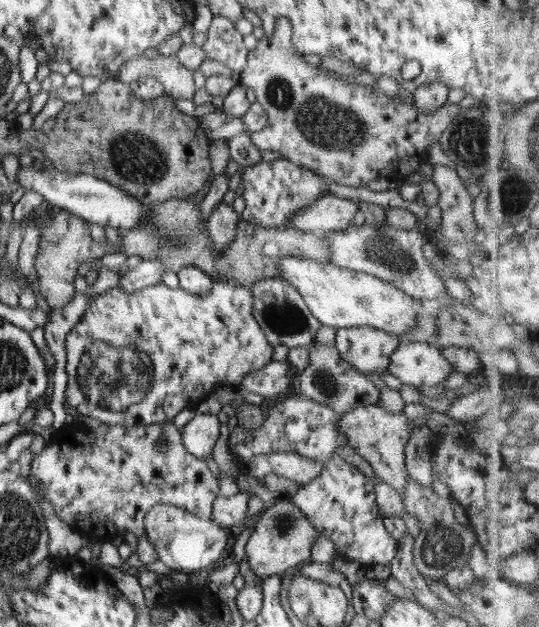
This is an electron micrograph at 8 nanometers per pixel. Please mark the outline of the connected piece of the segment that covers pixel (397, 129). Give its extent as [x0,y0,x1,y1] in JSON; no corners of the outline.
[237,19,463,187]

